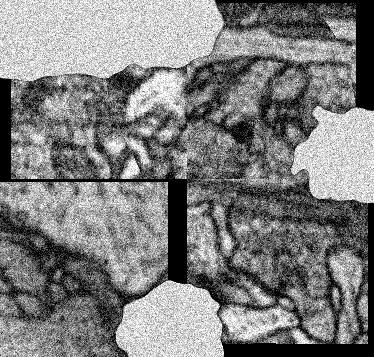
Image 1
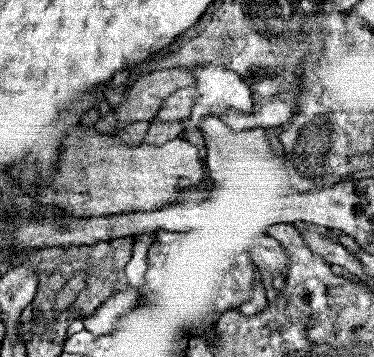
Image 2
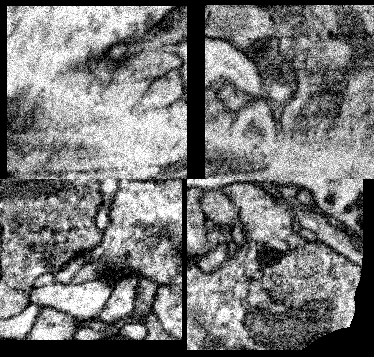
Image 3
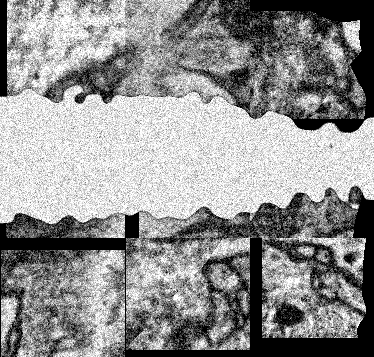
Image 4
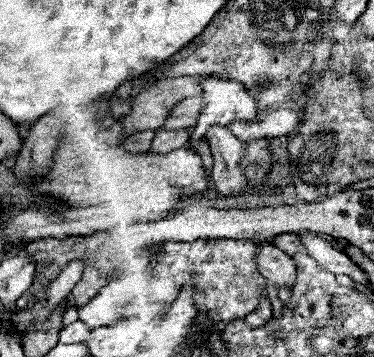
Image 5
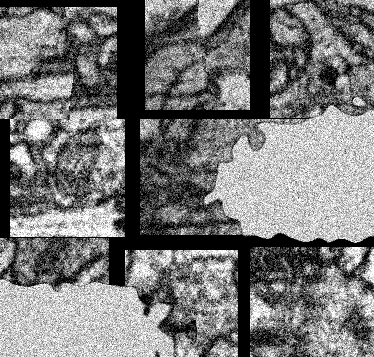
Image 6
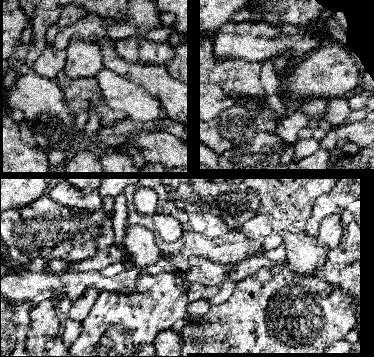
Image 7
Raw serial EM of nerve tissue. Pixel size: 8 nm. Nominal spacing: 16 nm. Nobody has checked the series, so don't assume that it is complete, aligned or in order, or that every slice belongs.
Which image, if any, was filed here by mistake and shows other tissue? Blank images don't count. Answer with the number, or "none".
7

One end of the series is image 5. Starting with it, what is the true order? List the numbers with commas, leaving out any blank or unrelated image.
5, 2, 6, 1, 3, 4

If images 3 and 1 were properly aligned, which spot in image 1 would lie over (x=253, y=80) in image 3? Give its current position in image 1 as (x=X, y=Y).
(x=129, y=109)

